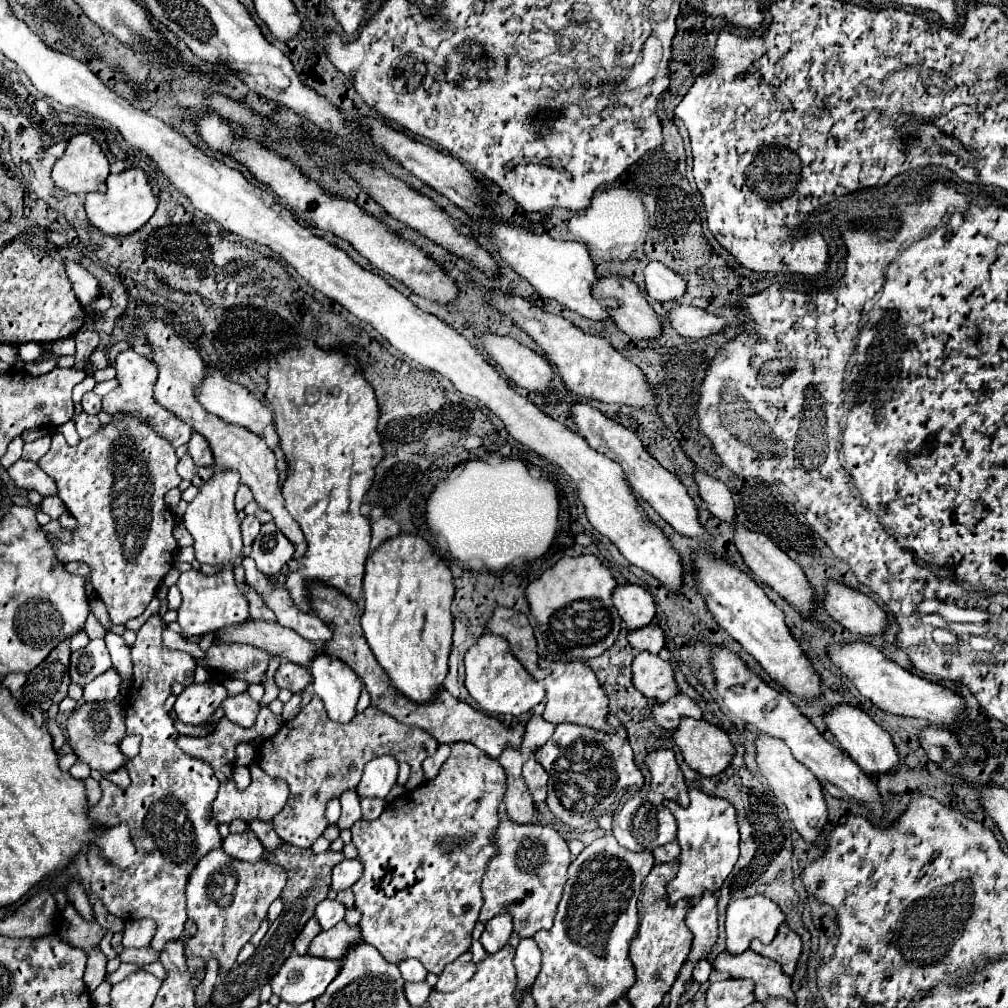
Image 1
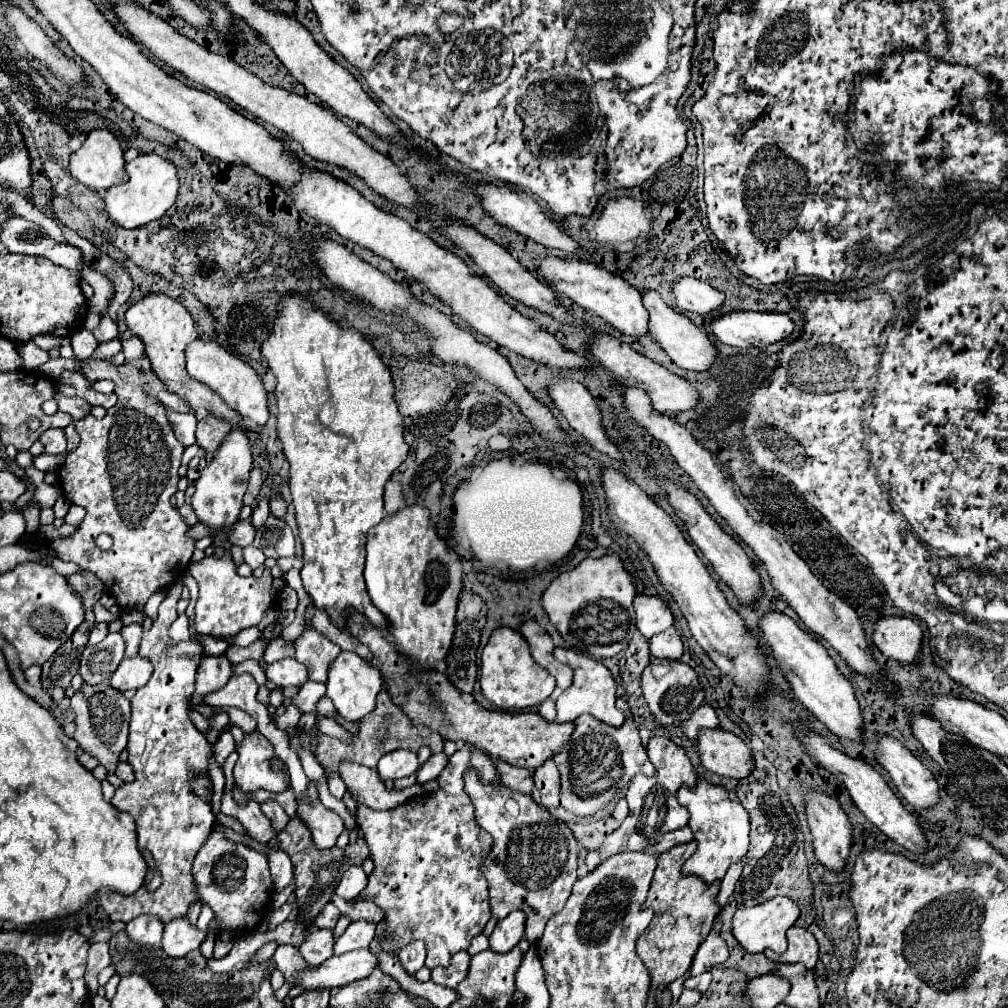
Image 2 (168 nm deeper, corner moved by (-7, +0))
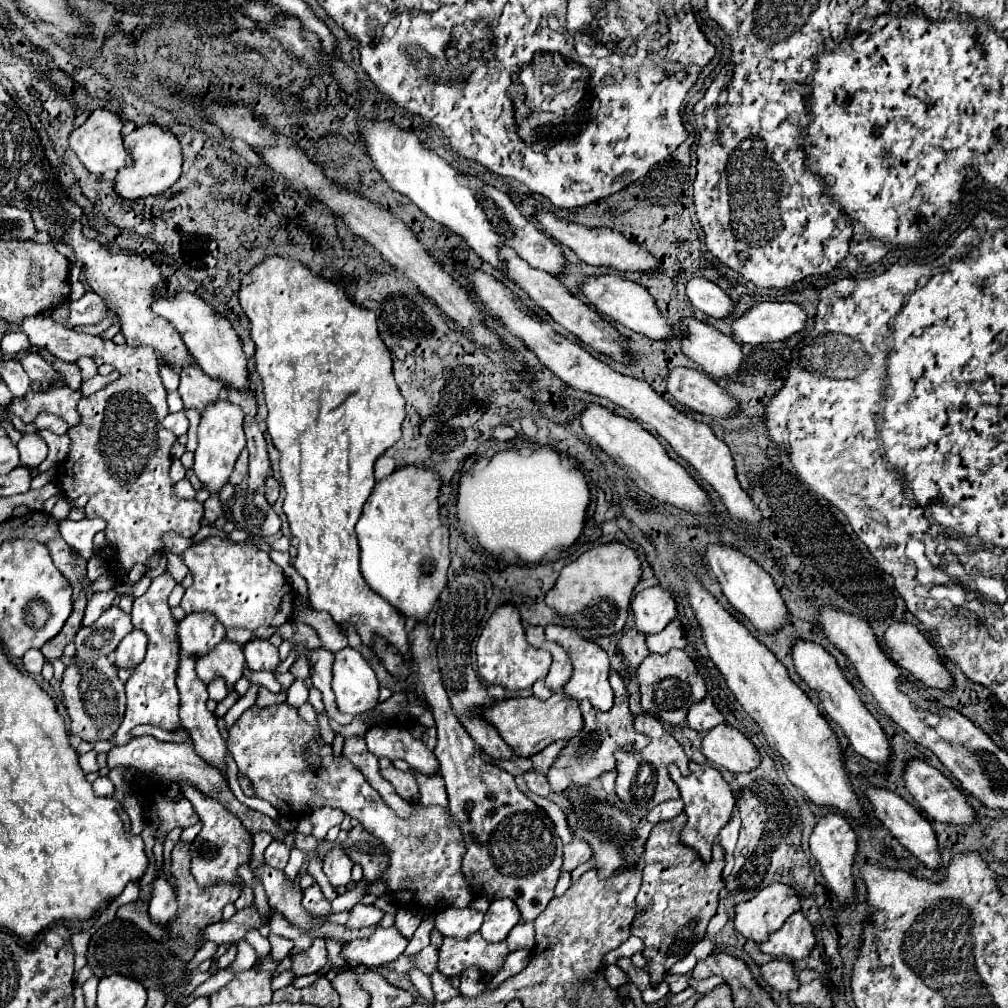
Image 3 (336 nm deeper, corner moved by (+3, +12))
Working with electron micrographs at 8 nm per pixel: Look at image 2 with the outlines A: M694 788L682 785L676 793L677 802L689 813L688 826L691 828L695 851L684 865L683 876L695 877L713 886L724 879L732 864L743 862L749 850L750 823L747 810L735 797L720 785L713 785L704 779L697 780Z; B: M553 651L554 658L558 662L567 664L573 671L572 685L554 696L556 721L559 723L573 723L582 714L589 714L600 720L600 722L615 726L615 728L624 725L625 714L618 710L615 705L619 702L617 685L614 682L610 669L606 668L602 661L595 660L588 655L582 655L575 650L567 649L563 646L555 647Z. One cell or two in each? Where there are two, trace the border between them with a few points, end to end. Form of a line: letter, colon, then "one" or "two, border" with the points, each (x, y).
A: one
B: one

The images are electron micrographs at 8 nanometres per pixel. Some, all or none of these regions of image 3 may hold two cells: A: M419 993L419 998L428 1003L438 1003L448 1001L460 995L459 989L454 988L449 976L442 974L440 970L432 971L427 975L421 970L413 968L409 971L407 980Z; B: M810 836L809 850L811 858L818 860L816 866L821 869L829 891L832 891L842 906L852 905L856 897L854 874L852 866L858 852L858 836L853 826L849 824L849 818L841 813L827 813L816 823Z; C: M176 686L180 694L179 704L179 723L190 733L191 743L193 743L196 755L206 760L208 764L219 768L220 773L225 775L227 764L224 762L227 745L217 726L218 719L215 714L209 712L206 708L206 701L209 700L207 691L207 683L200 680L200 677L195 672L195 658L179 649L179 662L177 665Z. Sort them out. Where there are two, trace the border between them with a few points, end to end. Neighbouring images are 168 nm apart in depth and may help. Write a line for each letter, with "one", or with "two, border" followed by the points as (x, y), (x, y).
A: two, border (430, 975), (430, 985), (435, 1002)
B: one
C: one

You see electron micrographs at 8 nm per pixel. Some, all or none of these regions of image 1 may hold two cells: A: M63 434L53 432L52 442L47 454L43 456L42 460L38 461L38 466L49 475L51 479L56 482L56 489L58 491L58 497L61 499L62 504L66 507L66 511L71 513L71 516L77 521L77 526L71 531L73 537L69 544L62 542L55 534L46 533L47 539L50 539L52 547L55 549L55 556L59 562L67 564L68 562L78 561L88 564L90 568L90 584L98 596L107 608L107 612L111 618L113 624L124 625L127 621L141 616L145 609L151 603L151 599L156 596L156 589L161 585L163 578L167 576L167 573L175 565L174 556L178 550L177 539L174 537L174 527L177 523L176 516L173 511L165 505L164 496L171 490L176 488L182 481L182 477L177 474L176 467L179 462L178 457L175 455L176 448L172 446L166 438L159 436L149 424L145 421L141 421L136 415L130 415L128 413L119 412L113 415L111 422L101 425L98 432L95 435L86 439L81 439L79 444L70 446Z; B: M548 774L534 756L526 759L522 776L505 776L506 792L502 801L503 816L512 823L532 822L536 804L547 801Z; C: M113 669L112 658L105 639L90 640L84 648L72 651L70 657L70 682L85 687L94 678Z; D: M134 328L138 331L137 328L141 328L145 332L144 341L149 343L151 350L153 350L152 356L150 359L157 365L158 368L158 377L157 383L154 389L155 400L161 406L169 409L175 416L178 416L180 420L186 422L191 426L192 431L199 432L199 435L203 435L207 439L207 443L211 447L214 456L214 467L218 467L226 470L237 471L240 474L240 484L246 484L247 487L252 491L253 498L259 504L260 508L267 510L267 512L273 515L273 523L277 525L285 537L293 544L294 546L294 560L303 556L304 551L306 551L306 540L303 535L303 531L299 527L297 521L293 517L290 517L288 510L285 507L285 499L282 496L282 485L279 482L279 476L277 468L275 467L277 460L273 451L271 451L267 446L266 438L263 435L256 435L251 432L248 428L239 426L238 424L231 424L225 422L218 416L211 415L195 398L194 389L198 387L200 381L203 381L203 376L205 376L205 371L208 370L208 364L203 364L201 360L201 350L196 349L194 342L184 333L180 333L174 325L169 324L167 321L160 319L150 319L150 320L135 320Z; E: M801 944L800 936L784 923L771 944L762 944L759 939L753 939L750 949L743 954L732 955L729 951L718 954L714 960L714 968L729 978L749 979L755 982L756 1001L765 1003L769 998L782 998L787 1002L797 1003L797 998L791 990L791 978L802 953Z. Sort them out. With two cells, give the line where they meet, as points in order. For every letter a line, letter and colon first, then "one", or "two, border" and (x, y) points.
A: one
B: two, border (522, 776), (531, 794), (531, 798), (536, 803)
C: one
D: one
E: two, border (749, 949), (773, 959), (785, 973), (791, 976)

